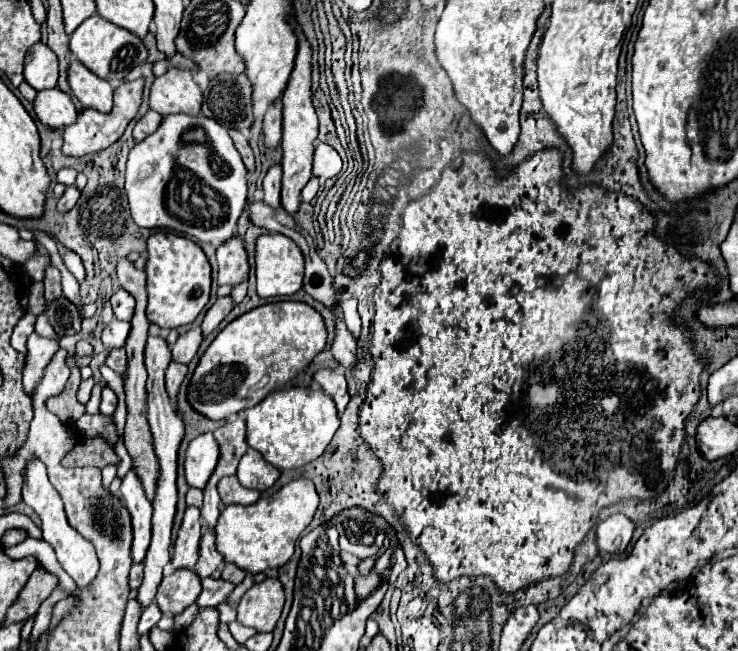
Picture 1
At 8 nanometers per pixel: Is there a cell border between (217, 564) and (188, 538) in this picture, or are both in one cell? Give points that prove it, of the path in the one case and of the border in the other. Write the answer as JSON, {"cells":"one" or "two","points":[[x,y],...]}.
{"cells":"two","points":[[194,570],[194,565],[197,563],[199,557],[199,546],[204,529]]}

